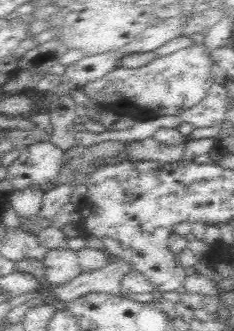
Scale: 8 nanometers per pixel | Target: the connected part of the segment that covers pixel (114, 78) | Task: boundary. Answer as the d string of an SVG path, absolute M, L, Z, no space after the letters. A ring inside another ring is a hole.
M198 39L188 48L152 59L146 66L135 69L118 67L102 78L87 82L83 98L94 98L103 106L112 102L135 102L141 113L153 108L166 115L178 116L207 95L214 83L210 75L213 62Z

